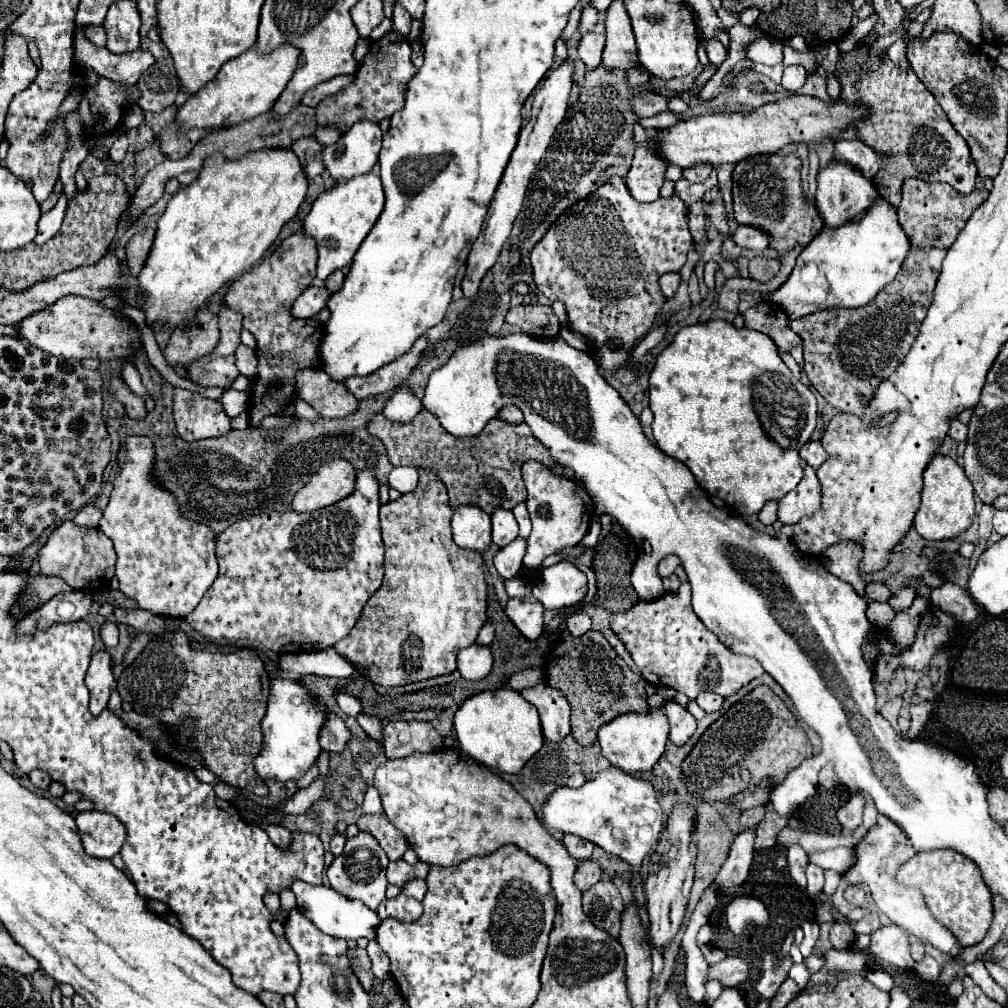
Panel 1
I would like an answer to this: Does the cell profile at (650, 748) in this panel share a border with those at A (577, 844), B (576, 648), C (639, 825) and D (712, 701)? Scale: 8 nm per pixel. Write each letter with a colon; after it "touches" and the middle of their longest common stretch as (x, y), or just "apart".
A: apart
B: touches (616, 717)
C: touches (624, 771)
D: apart

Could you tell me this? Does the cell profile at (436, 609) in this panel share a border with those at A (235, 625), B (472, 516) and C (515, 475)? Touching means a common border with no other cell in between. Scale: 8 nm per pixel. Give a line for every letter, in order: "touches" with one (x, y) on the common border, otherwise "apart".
A: touches (382, 579)
B: touches (453, 538)
C: touches (442, 482)

